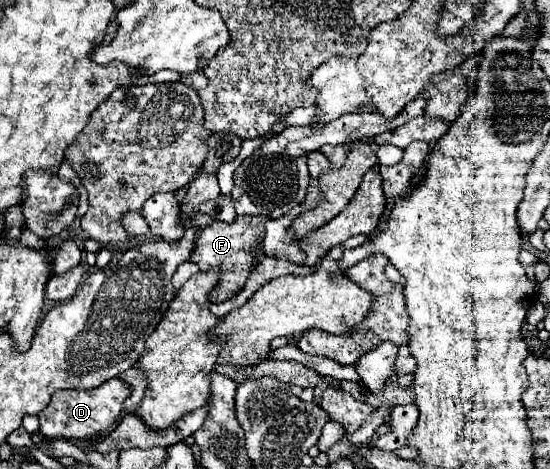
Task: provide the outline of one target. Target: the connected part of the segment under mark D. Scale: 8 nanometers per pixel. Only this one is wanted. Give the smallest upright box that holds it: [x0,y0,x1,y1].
[38,378,130,440]

